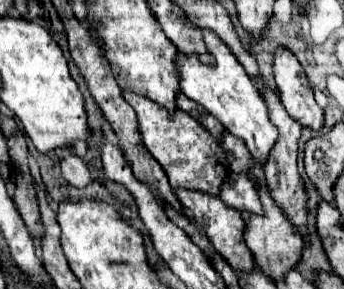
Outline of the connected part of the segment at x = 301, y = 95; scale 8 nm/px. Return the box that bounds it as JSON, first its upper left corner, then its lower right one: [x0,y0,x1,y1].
[274,49,324,131]

